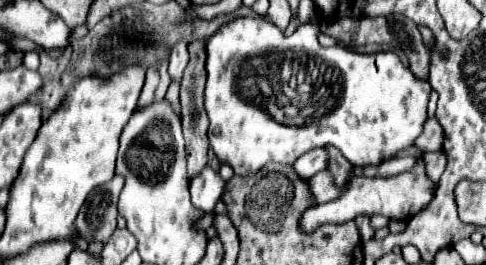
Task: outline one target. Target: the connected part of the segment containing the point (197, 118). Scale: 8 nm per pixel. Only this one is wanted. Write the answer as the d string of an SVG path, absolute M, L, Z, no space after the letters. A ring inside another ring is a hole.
M195 40L189 44L189 54L191 60L187 64L187 70L181 80L181 122L183 122L183 136L187 142L187 172L189 178L193 178L205 164L207 164L207 150L209 150L209 140L207 140L207 128L209 120L203 108L203 88L205 88L205 42Z

